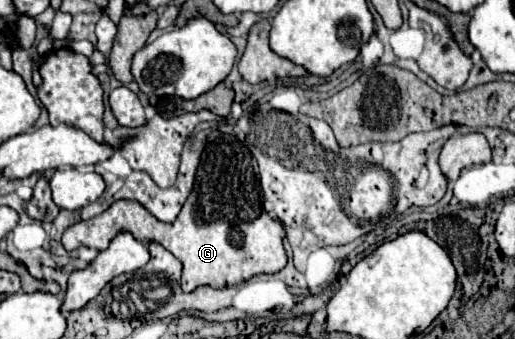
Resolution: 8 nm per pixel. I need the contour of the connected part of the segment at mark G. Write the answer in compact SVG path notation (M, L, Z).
M211 130L205 140L193 192L185 200L175 222L167 224L157 220L137 200L115 200L103 214L69 226L61 242L65 250L75 250L79 246L105 250L121 230L131 232L141 242L159 242L179 258L183 264L181 288L185 292L193 292L203 284L213 288L241 284L257 274L275 274L287 264L283 224L263 210L257 160L247 144L219 130Z

